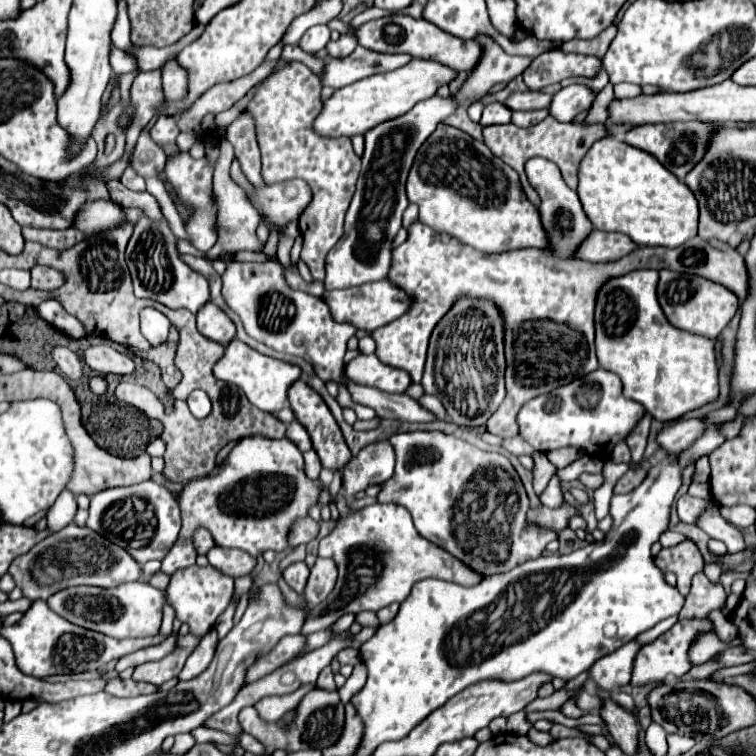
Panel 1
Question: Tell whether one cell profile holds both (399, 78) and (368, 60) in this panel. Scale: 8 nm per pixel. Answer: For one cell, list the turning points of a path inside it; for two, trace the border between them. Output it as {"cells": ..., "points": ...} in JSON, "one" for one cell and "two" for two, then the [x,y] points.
{"cells":"two","points":[[335,90],[375,74],[399,69],[413,58]]}

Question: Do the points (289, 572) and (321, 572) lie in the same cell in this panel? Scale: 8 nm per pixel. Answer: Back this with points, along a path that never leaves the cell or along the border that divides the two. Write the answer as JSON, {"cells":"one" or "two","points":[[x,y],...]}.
{"cells":"two","points":[[303,594],[310,574],[310,568]]}

